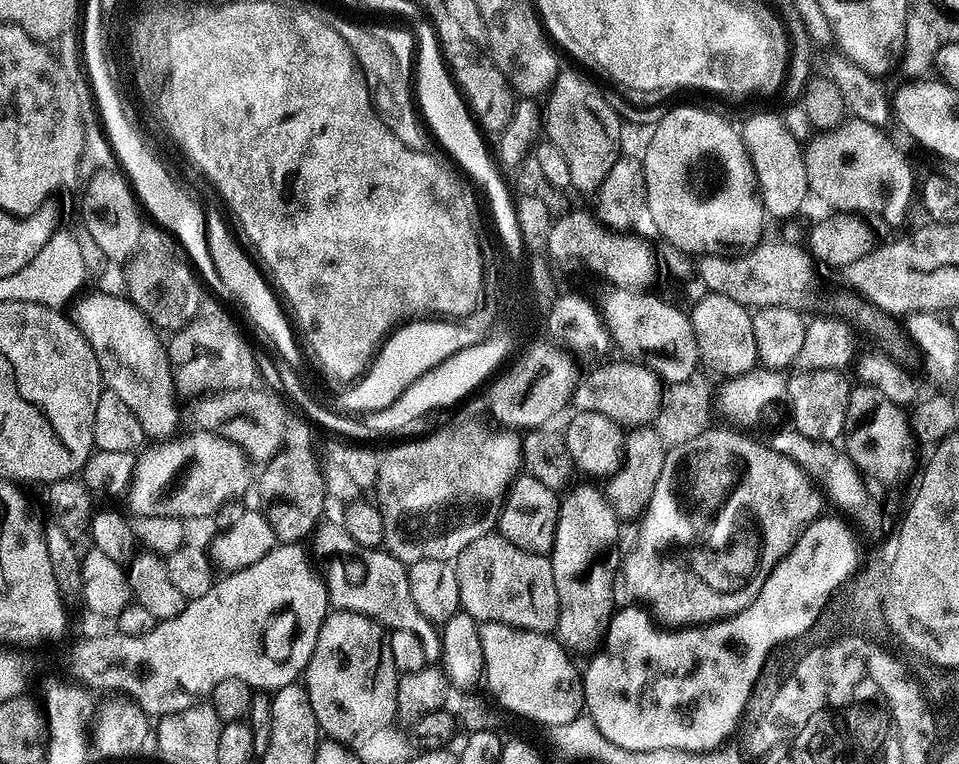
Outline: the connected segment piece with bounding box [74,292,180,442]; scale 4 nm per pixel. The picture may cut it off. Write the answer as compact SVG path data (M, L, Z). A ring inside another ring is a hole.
M96 292L93 296L81 295L79 299L75 301L74 307L76 307L76 316L74 315L74 323L79 328L80 333L86 338L86 342L90 342L90 346L94 350L94 354L98 358L100 363L100 371L102 373L102 384L105 389L114 394L118 394L118 398L122 398L122 402L126 402L126 406L129 407L130 411L134 413L134 418L138 418L138 423L142 425L145 437L152 442L164 442L169 438L177 435L176 427L180 424L180 404L176 401L176 384L178 385L177 377L174 375L174 369L172 367L171 360L168 359L168 349L165 341L160 341L161 333L157 331L155 327L150 323L149 319L139 311L132 304L128 298L123 295L120 296L107 296L104 292Z

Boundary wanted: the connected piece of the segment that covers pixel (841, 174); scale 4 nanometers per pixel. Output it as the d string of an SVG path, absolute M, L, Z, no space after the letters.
M845 119L839 127L813 135L807 143L804 161L809 193L829 204L832 212L848 212L869 221L877 220L884 228L903 229L914 204L912 164L907 158L883 127Z

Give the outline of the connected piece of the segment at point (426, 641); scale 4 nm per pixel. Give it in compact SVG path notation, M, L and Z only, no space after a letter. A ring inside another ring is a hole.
M339 523L323 528L319 529L318 537L321 554L328 556L326 583L329 605L337 612L362 614L375 620L385 630L410 630L410 634L418 634L418 642L422 642L422 650L426 650L428 661L439 661L442 655L437 625L428 620L418 606L414 606L406 565L386 550L358 546Z

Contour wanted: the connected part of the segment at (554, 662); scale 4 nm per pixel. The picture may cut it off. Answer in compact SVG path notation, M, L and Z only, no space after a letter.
M480 624L483 679L488 680L492 696L508 712L545 724L548 730L560 728L564 723L581 715L584 708L584 690L578 668L572 665L573 657L555 635L543 632L526 632L505 624Z

